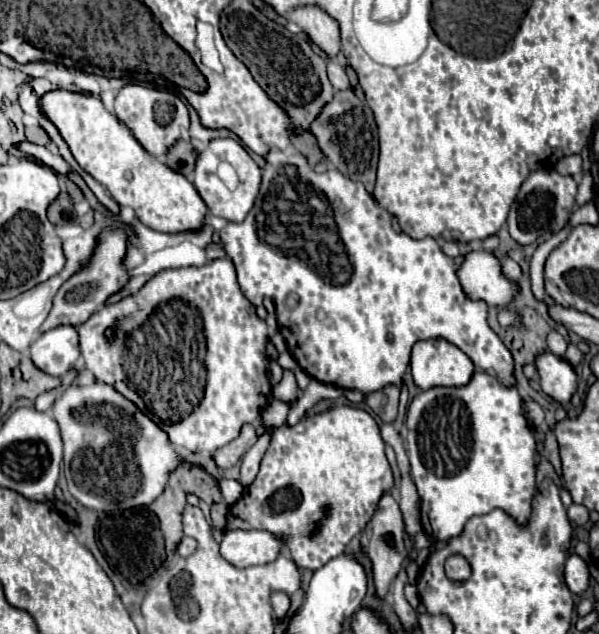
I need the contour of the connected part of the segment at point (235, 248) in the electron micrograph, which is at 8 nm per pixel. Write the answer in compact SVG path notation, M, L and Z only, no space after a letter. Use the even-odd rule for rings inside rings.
M270 151L254 207L242 223L228 223L220 231L220 243L236 265L244 297L250 303L264 297L274 301L288 351L310 377L322 383L358 389L364 395L382 391L388 385L402 387L414 343L440 337L462 349L476 365L476 371L498 375L506 387L516 385L512 353L486 323L488 305L470 299L458 283L462 255L444 255L434 237L416 241L396 233L390 225L390 213L376 203L362 183L346 179L336 169L316 173L302 153ZM334 201L340 201L338 215Z

